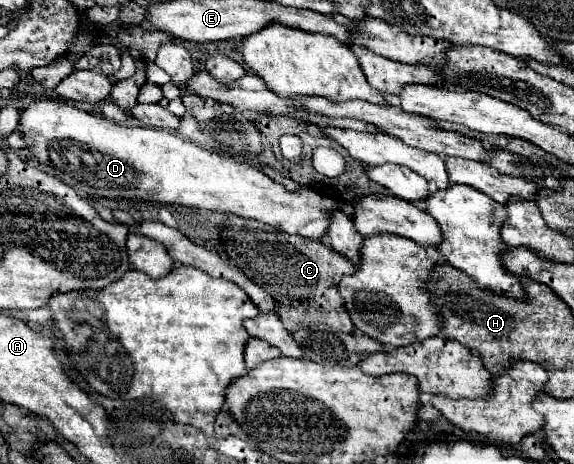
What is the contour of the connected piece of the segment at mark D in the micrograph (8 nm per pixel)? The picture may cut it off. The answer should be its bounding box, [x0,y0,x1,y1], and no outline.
[19,100,339,240]

